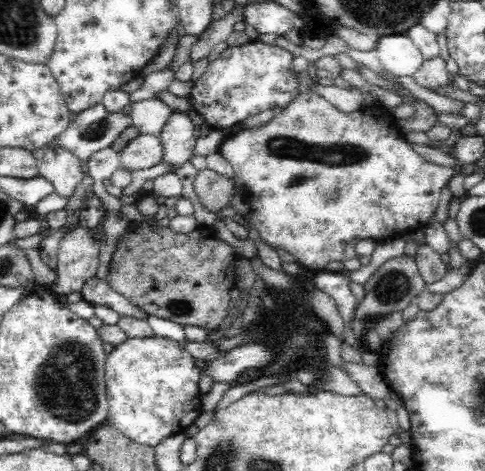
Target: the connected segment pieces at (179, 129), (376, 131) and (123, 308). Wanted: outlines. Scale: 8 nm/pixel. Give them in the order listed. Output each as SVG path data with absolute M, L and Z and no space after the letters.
M175 111L170 116L168 124L158 136L163 153L161 161L168 166L168 171L176 173L193 156L197 141L194 128L186 113Z
M306 88L294 102L284 110L277 112L274 118L260 128L251 130L242 130L233 133L230 137L224 139L220 146L218 154L220 154L228 164L232 166L237 179L240 179L243 190L248 190L248 194L242 192L241 195L245 202L250 206L252 211L252 223L258 230L261 239L271 246L277 246L286 250L295 260L300 262L301 266L310 270L325 270L323 267L328 262L335 263L350 260L350 258L358 258L356 254L356 245L366 239L375 239L377 242L388 240L389 238L400 237L402 234L419 230L425 227L434 216L440 202L440 193L442 186L449 182L452 174L459 172L460 166L456 168L448 168L440 165L434 165L422 156L418 155L406 140L406 136L396 125L396 120L388 111L377 111L374 106L367 106L366 109L359 110L356 114L343 114L334 106L331 106L323 97L314 96L314 100L310 100L310 88Z
M96 275L88 278L81 288L82 299L93 305L100 305L115 310L122 317L134 317L144 319L145 311L134 305L129 299L116 292L106 279Z

